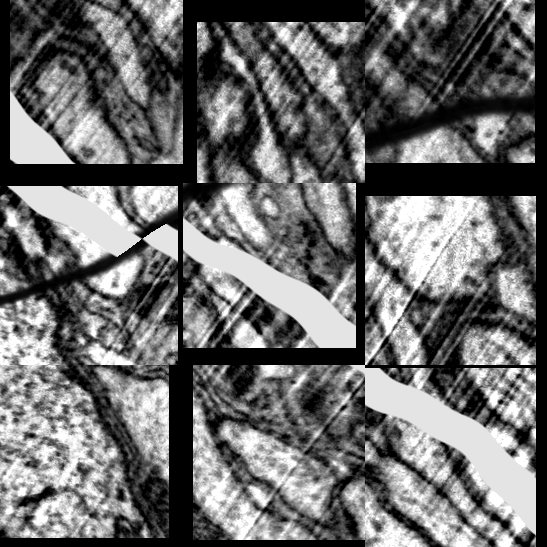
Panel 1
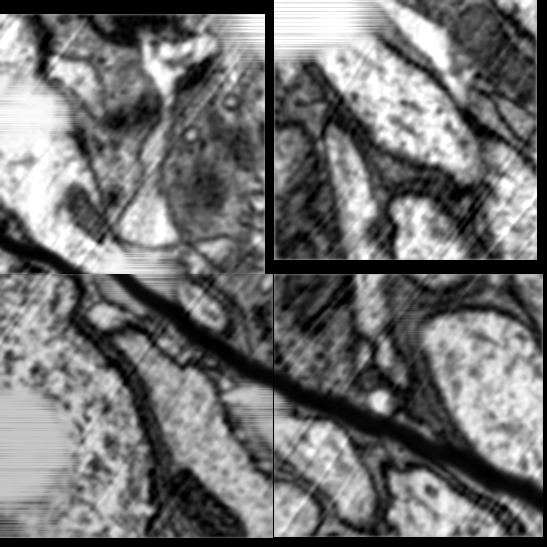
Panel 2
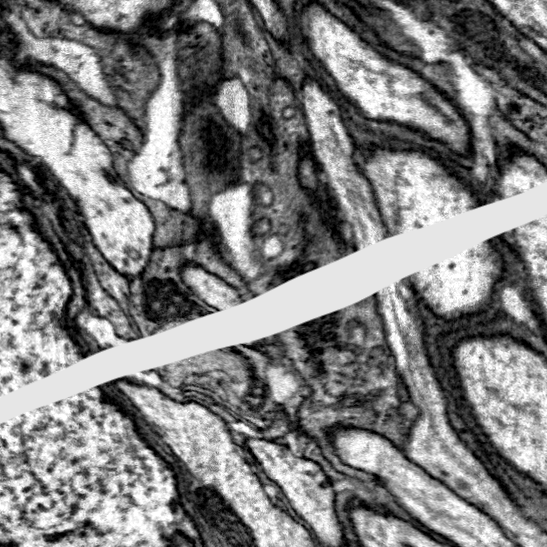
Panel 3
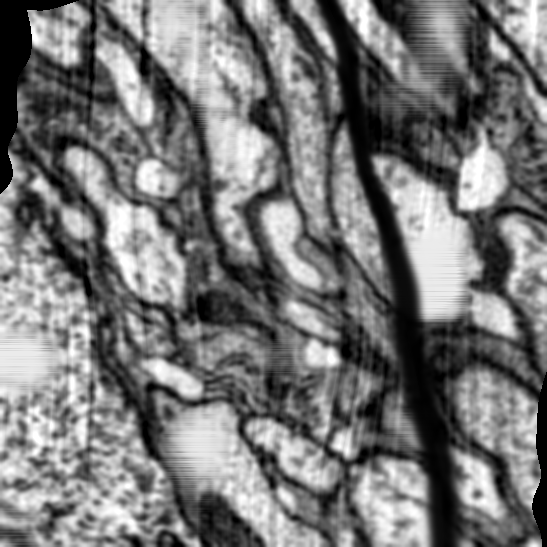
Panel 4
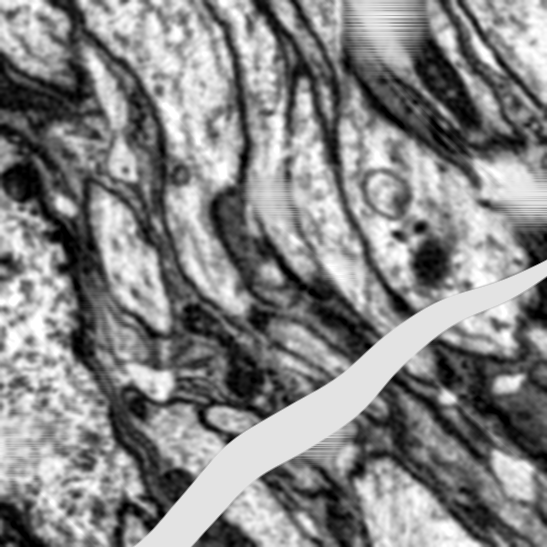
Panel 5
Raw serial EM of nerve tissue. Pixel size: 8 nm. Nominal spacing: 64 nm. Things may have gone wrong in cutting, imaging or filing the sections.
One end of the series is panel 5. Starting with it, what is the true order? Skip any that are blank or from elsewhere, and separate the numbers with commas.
5, 4, 1, 3, 2

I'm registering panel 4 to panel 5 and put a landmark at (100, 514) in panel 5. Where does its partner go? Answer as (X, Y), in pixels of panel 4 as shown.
(131, 540)

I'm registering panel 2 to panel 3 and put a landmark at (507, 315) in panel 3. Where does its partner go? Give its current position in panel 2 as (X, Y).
(495, 298)

